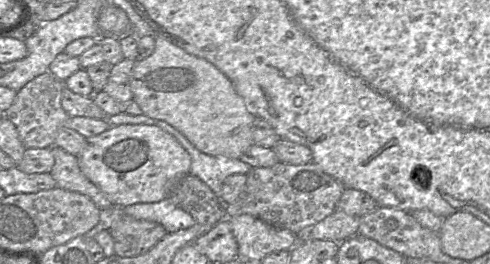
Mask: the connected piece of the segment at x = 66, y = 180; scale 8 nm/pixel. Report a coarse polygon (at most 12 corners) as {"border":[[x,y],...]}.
{"border":[[57,146],[50,174],[57,187],[114,206],[83,174],[77,156]]}

